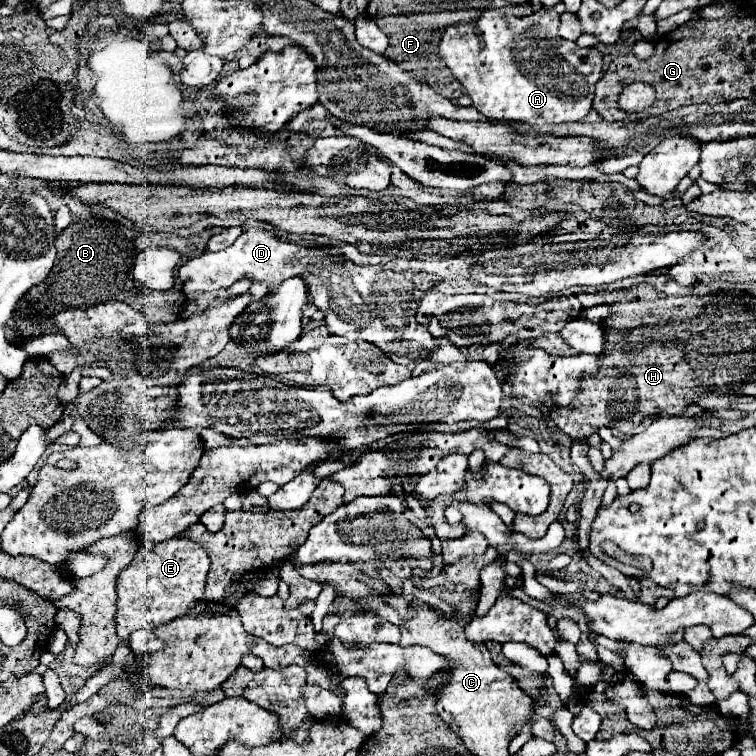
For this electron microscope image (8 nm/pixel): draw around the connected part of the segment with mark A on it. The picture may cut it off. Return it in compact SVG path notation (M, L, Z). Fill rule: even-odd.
M503 8L483 10L477 22L447 26L439 40L439 56L451 68L453 76L471 96L473 106L487 118L515 120L527 124L561 124L577 122L591 110L595 84L601 78L603 54L597 48L579 48L559 36L559 14L541 8L531 16L505 16Z

